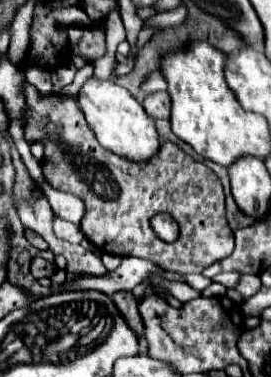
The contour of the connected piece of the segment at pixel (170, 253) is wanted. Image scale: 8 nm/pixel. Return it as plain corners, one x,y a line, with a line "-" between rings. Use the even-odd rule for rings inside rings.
31,83
23,85
23,95
27,99
25,141
43,145
45,159
41,165
47,181
85,203
81,231
97,249
119,257
141,257
177,273
201,273
233,251
233,231
225,219
221,181
203,163
197,163
171,141
161,141
159,151
147,161
131,161
99,145
73,97
41,95
-
161,211
173,215
181,227
175,243
161,241
149,225
149,219

